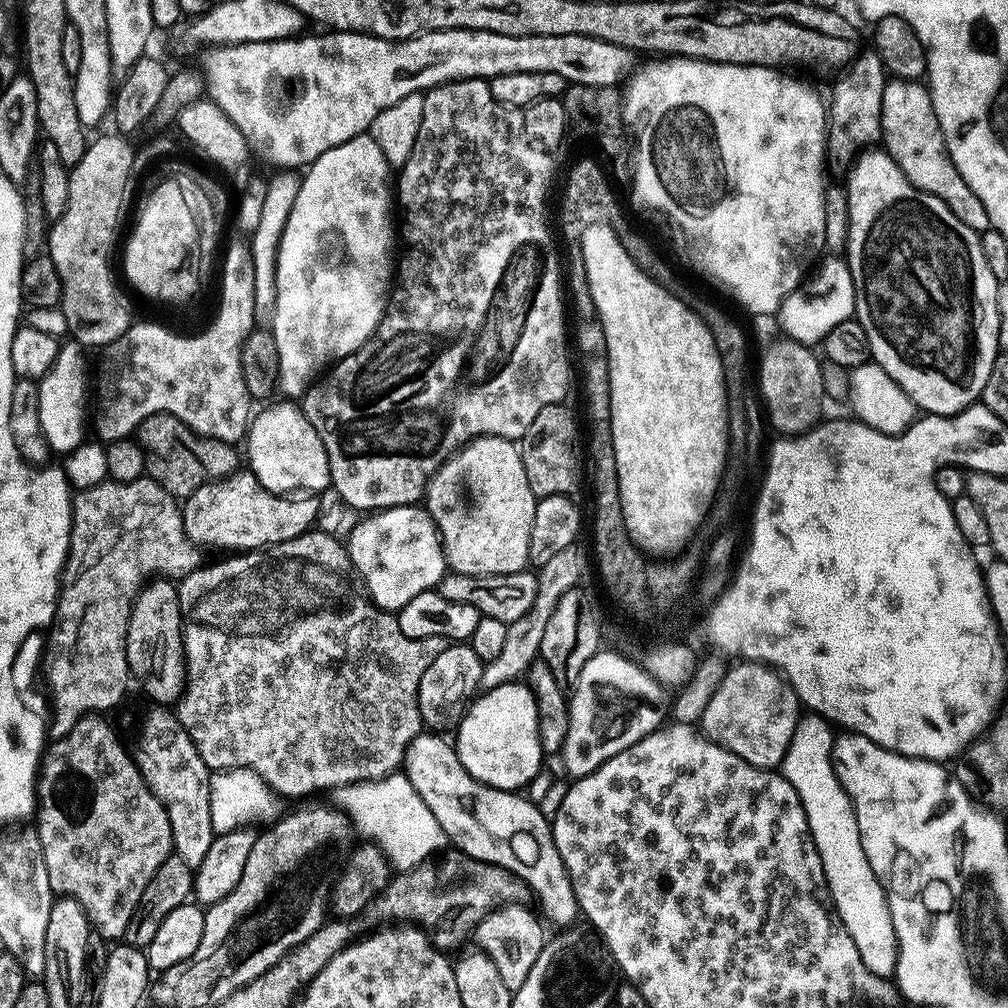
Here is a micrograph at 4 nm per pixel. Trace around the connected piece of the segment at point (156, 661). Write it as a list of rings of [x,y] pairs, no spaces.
[[[152,578],[137,592],[126,634],[128,670],[140,679],[148,696],[160,706],[172,706],[180,698],[186,679],[184,637],[180,614],[180,593],[168,578]]]

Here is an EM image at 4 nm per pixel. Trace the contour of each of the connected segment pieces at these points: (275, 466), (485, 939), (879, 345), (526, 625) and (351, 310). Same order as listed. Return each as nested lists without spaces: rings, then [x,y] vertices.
[[[284,402],[274,408],[264,408],[251,417],[246,433],[248,444],[247,467],[256,475],[258,482],[266,491],[277,494],[296,494],[299,488],[308,492],[320,492],[331,485],[328,473],[326,446],[318,438],[318,430],[310,426],[303,411],[295,403]]]
[[[513,902],[499,908],[493,908],[474,929],[479,951],[486,953],[494,966],[498,966],[498,974],[502,974],[502,982],[510,989],[517,989],[526,982],[534,962],[538,962],[538,954],[546,943],[545,925],[538,919],[537,913],[523,908],[523,903]]]
[[[864,150],[857,155],[848,180],[848,269],[856,291],[856,310],[854,318],[866,330],[866,338],[870,338],[872,360],[876,367],[886,370],[898,387],[912,399],[917,409],[933,416],[955,416],[963,408],[969,408],[983,397],[986,378],[990,378],[990,370],[994,370],[1000,348],[1000,288],[1001,285],[990,274],[990,266],[986,266],[986,258],[982,255],[980,233],[970,230],[966,222],[958,222],[958,218],[938,198],[915,188],[902,174],[902,170],[883,150]]]
[[[573,546],[554,554],[550,562],[546,562],[543,568],[539,569],[536,581],[538,582],[538,595],[536,595],[534,606],[518,622],[508,625],[506,643],[498,653],[498,658],[487,661],[482,670],[480,688],[484,692],[494,690],[503,684],[510,684],[519,681],[527,673],[528,669],[536,663],[542,646],[542,634],[546,634],[546,624],[550,622],[560,599],[564,594],[577,587],[584,576],[584,567],[590,564],[590,560],[584,557],[580,546]]]
[[[371,135],[356,136],[352,140],[340,144],[336,148],[326,150],[305,171],[305,176],[300,180],[300,189],[294,198],[291,208],[286,213],[286,219],[282,224],[280,243],[276,249],[276,309],[272,315],[270,331],[278,358],[276,359],[276,371],[278,373],[278,388],[285,392],[285,397],[303,397],[306,389],[337,360],[346,358],[351,352],[356,352],[371,338],[380,319],[384,316],[384,309],[390,299],[390,285],[394,280],[394,252],[392,256],[392,236],[394,240],[394,224],[392,228],[392,212],[394,216],[394,196],[388,193],[388,175],[390,169],[386,158],[382,158],[382,150],[378,150],[378,142],[372,140]]]

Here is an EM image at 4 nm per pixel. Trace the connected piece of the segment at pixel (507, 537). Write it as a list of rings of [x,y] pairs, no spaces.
[[[478,436],[469,440],[433,474],[426,489],[426,511],[432,518],[444,552],[444,559],[451,571],[466,576],[505,576],[525,571],[529,567],[528,547],[530,530],[534,522],[536,495],[526,482],[519,447],[501,436]]]

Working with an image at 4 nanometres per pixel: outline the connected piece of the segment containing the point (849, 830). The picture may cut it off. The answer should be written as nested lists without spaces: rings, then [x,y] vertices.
[[[801,715],[796,721],[796,729],[784,755],[782,774],[788,779],[790,786],[794,786],[804,807],[810,830],[816,828],[812,837],[814,842],[820,840],[816,849],[818,854],[824,852],[821,856],[822,866],[828,864],[828,869],[824,871],[824,883],[834,911],[840,917],[840,923],[850,934],[850,938],[854,938],[854,946],[858,946],[858,954],[862,954],[866,970],[870,970],[875,976],[888,978],[896,971],[898,945],[894,922],[883,886],[878,882],[874,870],[870,870],[866,854],[860,856],[862,842],[856,844],[860,831],[852,828],[854,816],[848,816],[850,804],[844,804],[847,795],[838,782],[832,765],[834,732],[831,730],[833,731],[829,721],[823,716]]]

